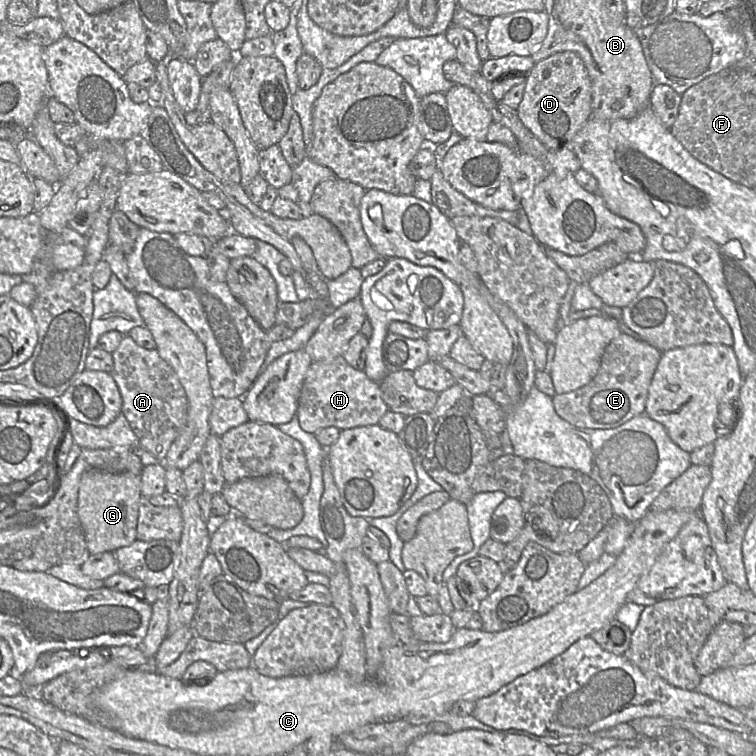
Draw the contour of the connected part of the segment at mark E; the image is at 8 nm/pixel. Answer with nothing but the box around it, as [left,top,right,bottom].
[552,333,662,430]

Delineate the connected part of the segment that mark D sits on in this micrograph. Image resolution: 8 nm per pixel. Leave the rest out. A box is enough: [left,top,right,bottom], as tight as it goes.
[518,51,592,150]

